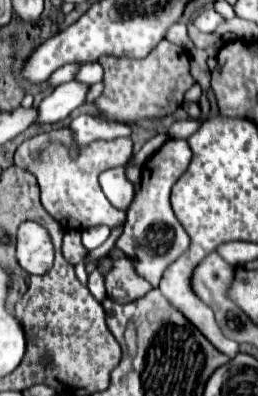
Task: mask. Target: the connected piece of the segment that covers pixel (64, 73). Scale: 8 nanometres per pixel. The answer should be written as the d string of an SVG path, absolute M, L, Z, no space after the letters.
M70 63L70 65L66 65L66 67L60 67L60 69L50 77L50 83L56 87L56 85L62 85L62 83L66 83L66 81L72 81L72 79L76 77L76 73L80 71L80 65L84 65L84 63Z

